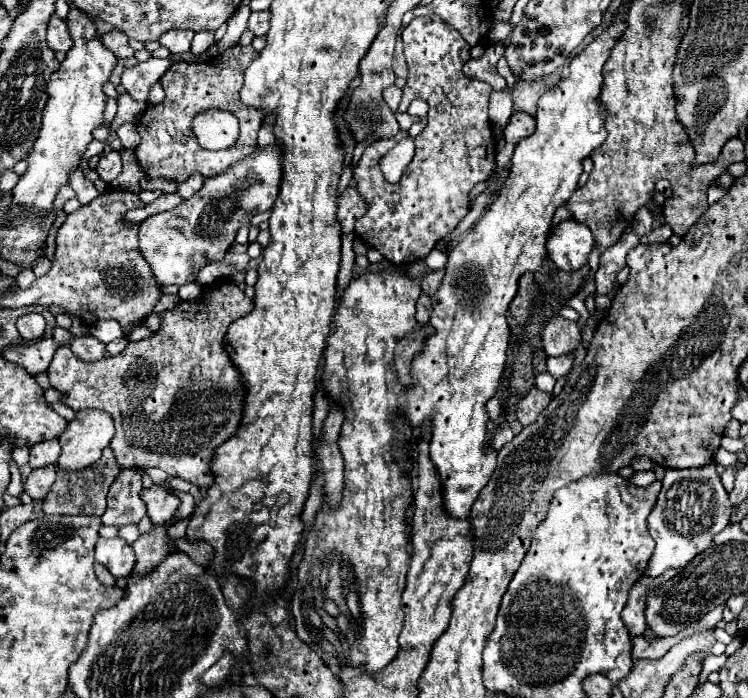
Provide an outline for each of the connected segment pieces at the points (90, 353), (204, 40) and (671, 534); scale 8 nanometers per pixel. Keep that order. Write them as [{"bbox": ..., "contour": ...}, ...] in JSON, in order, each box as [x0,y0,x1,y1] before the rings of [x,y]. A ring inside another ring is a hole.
[{"bbox":[70,336,108,362],"contour":[[[80,336],[80,338],[76,338],[70,344],[70,350],[84,362],[94,362],[94,360],[100,360],[100,358],[108,356],[106,354],[106,346],[100,340],[96,340],[94,336]]]},{"bbox":[192,32,214,54],"contour":[[[196,32],[192,40],[192,54],[204,54],[214,44],[214,32]]]},{"bbox":[648,462,732,576],"contour":[[[710,462],[692,470],[666,470],[662,490],[648,516],[648,530],[656,542],[654,554],[648,562],[648,576],[660,576],[668,568],[682,570],[694,556],[712,544],[712,536],[722,532],[732,514],[728,492],[724,490],[716,464]]]}]

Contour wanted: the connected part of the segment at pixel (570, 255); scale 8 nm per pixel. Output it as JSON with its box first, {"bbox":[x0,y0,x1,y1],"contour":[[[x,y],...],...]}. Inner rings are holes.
{"bbox":[546,218,594,272],"contour":[[[572,218],[556,224],[546,242],[550,260],[566,272],[578,270],[582,264],[586,264],[592,246],[594,236],[590,228],[586,228],[584,224],[576,224],[576,220]]]}

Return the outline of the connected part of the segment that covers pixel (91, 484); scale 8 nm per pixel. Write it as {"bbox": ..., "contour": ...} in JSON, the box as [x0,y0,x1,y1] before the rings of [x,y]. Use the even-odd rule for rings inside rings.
{"bbox":[44,448,120,516],"contour":[[[106,448],[102,452],[102,458],[78,472],[72,470],[64,470],[56,466],[56,482],[50,488],[46,500],[44,500],[44,514],[92,514],[92,516],[102,516],[106,510],[106,494],[110,484],[116,480],[116,476],[120,474],[120,466],[116,464],[114,452],[110,448]]]}

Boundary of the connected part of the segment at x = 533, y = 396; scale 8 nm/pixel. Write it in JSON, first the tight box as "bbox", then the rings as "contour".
{"bbox":[516,388,552,426],"contour":[[[532,388],[532,390],[528,392],[528,396],[520,400],[518,410],[516,410],[518,420],[522,422],[522,426],[532,424],[532,422],[538,418],[538,414],[550,404],[550,400],[552,400],[552,396],[548,396],[548,394],[544,394],[544,392],[536,392],[536,390]]]}

